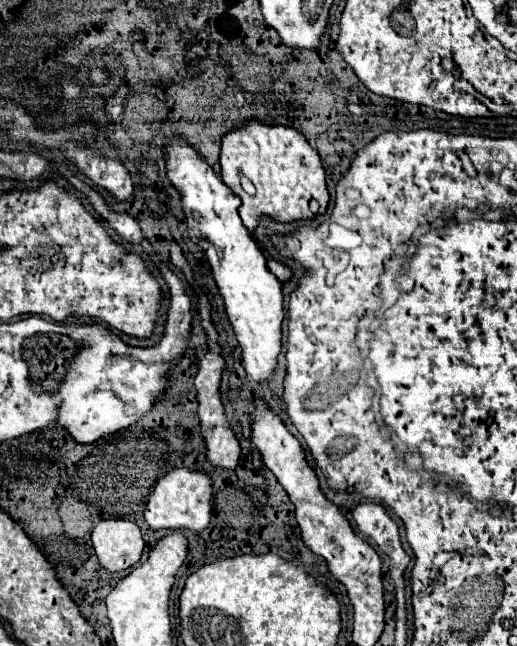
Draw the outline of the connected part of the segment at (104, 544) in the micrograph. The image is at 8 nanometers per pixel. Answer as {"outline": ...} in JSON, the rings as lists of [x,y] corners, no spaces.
{"outline":[[[125,519],[99,521],[91,533],[91,543],[99,563],[109,573],[133,567],[143,553],[143,537],[135,523]]]}

